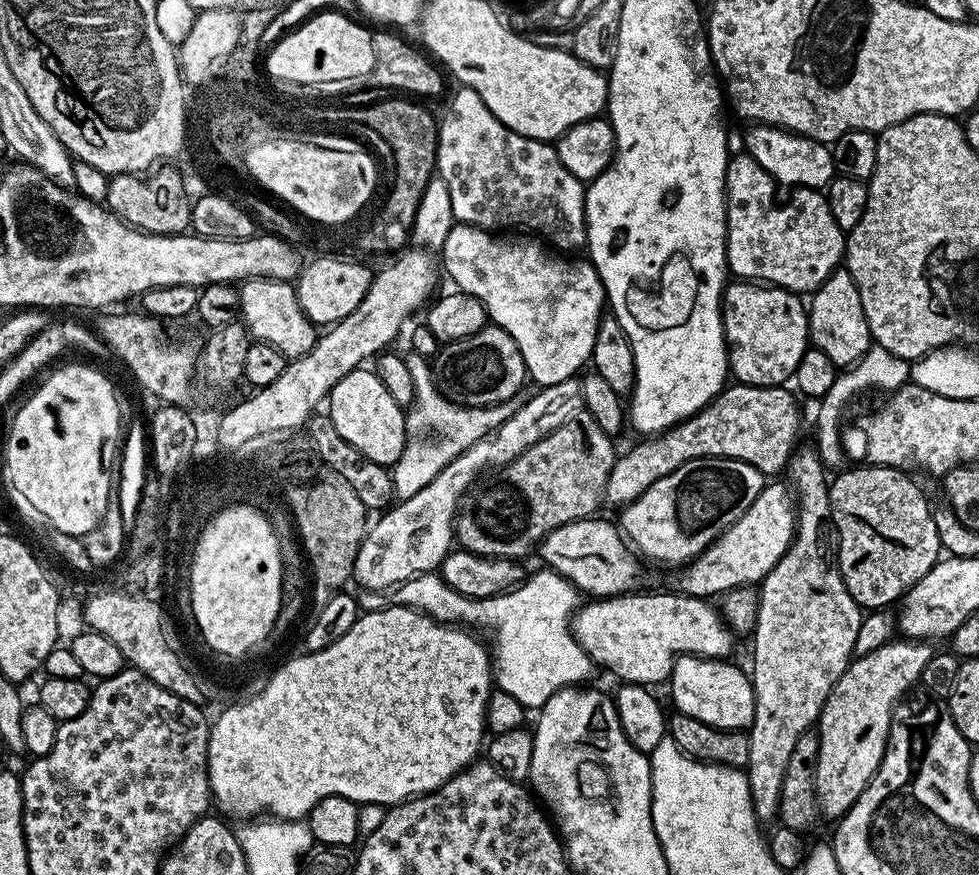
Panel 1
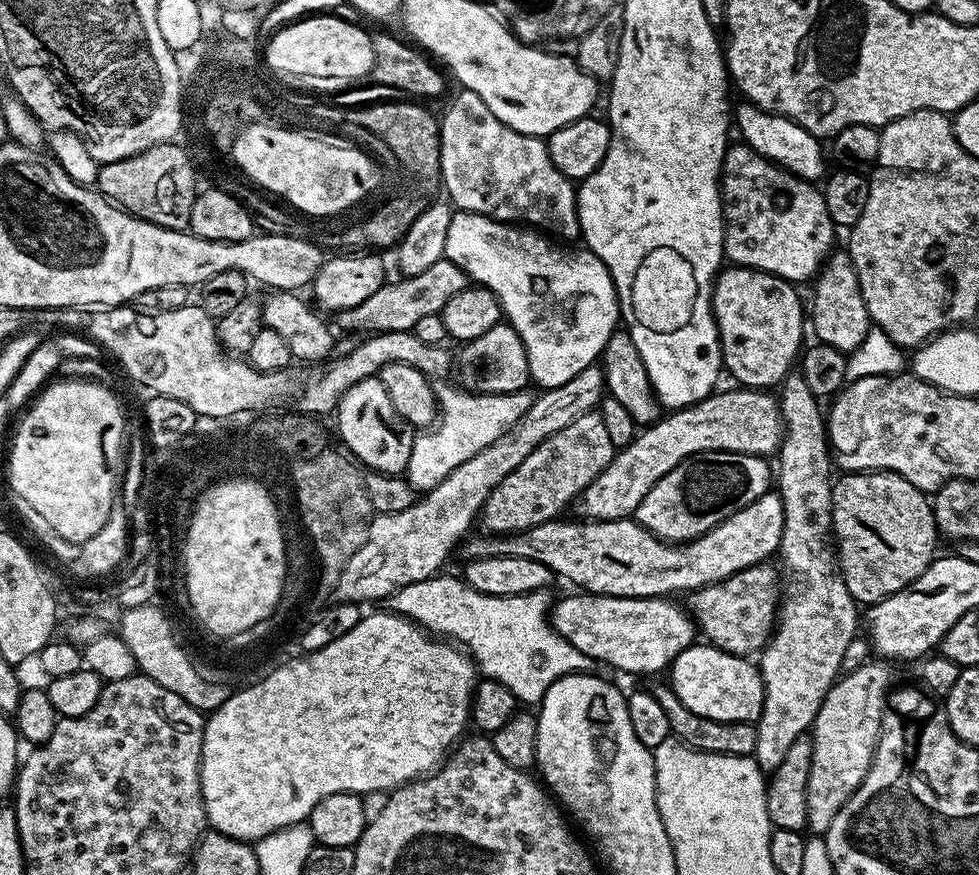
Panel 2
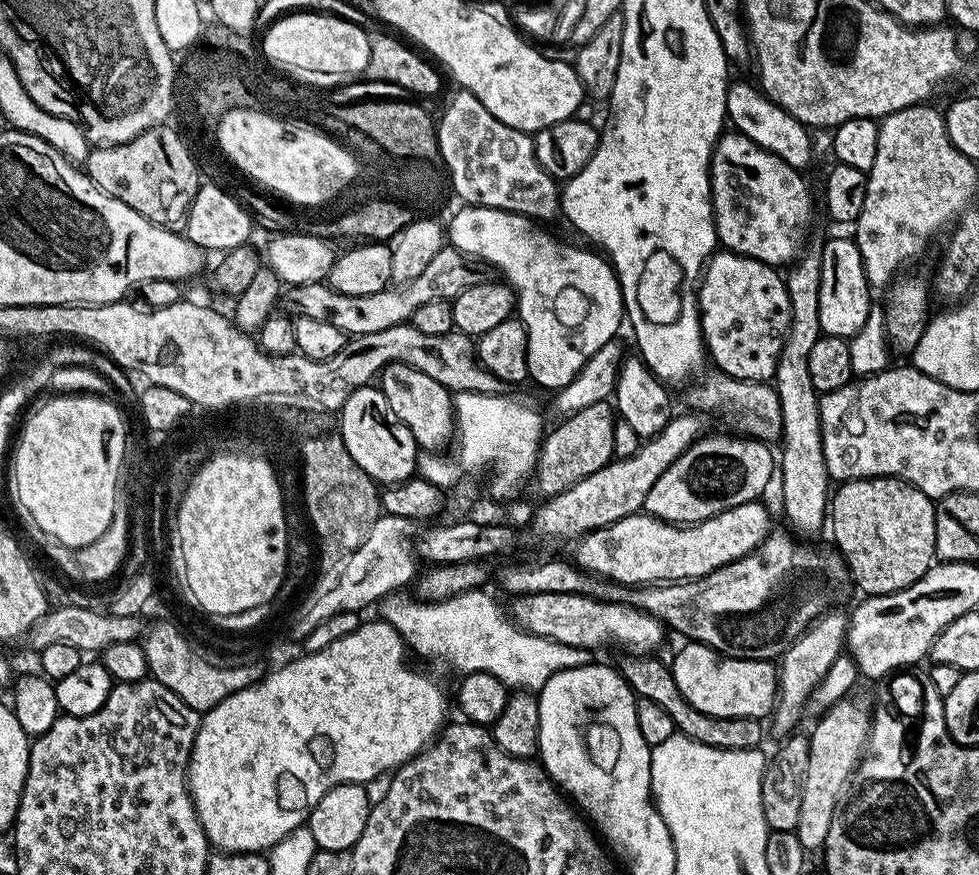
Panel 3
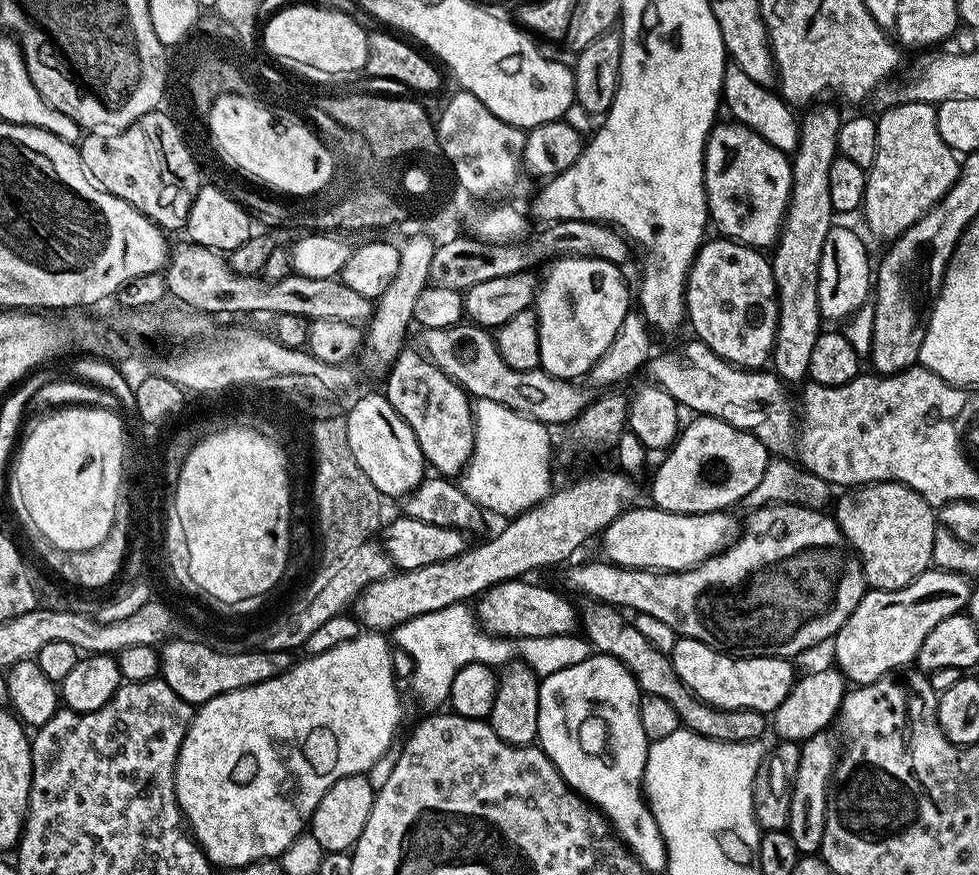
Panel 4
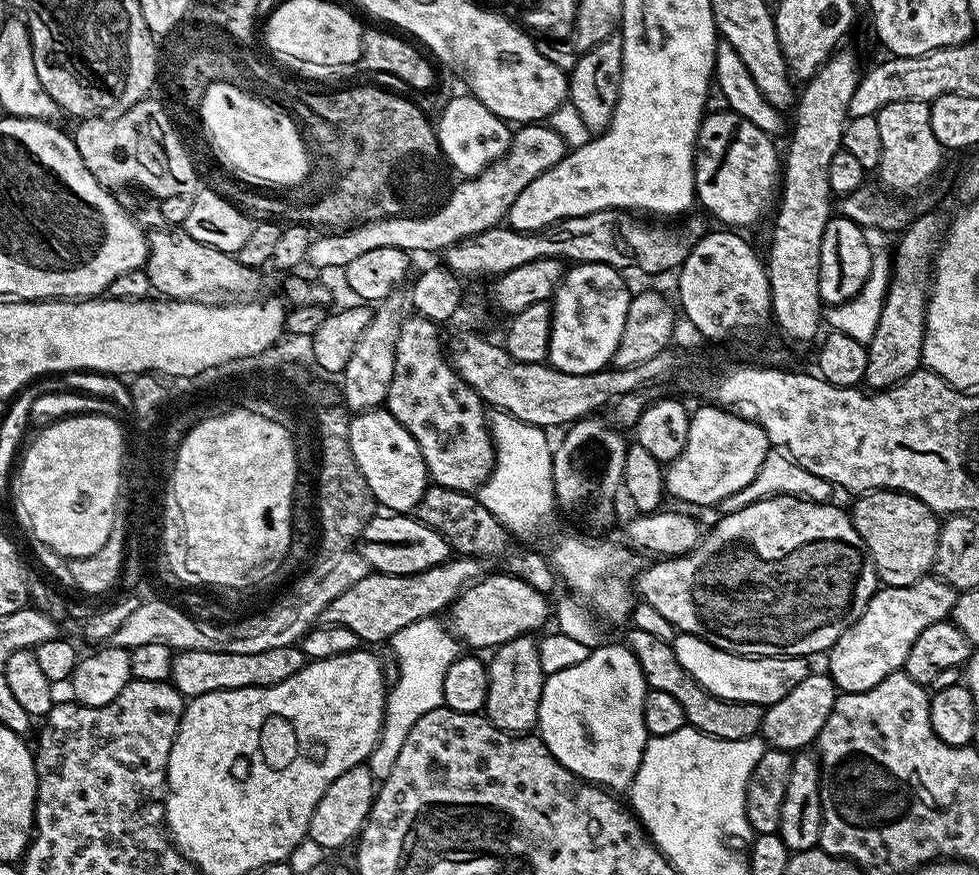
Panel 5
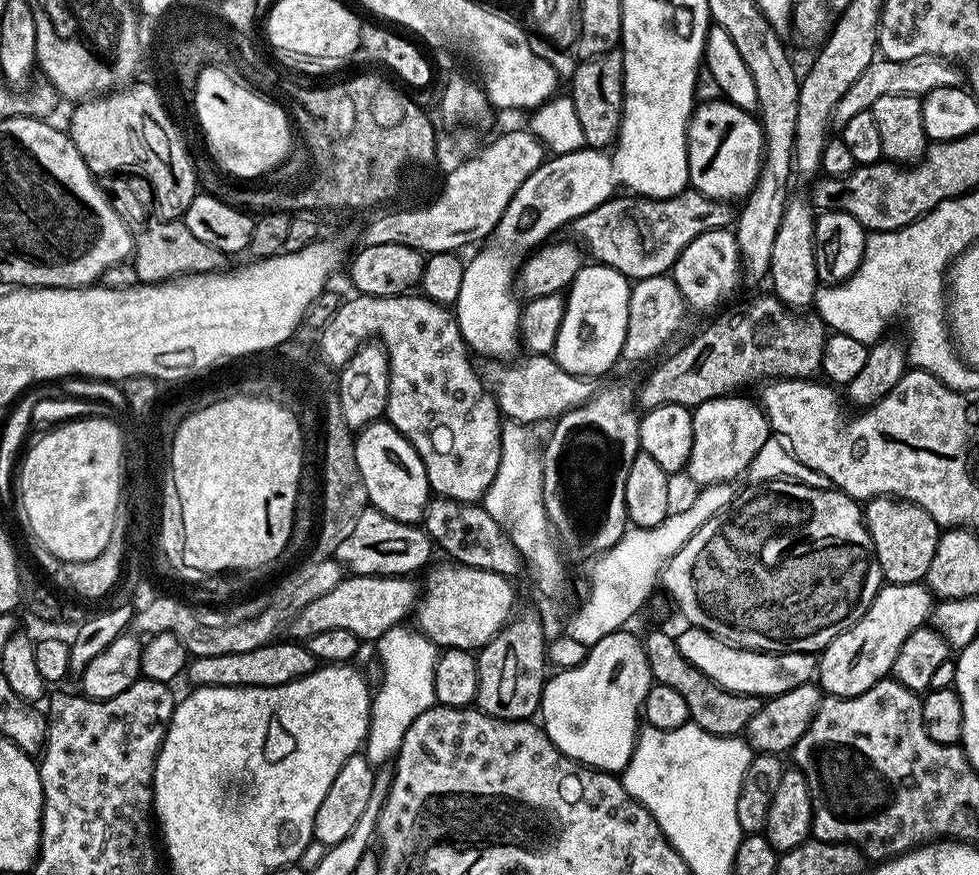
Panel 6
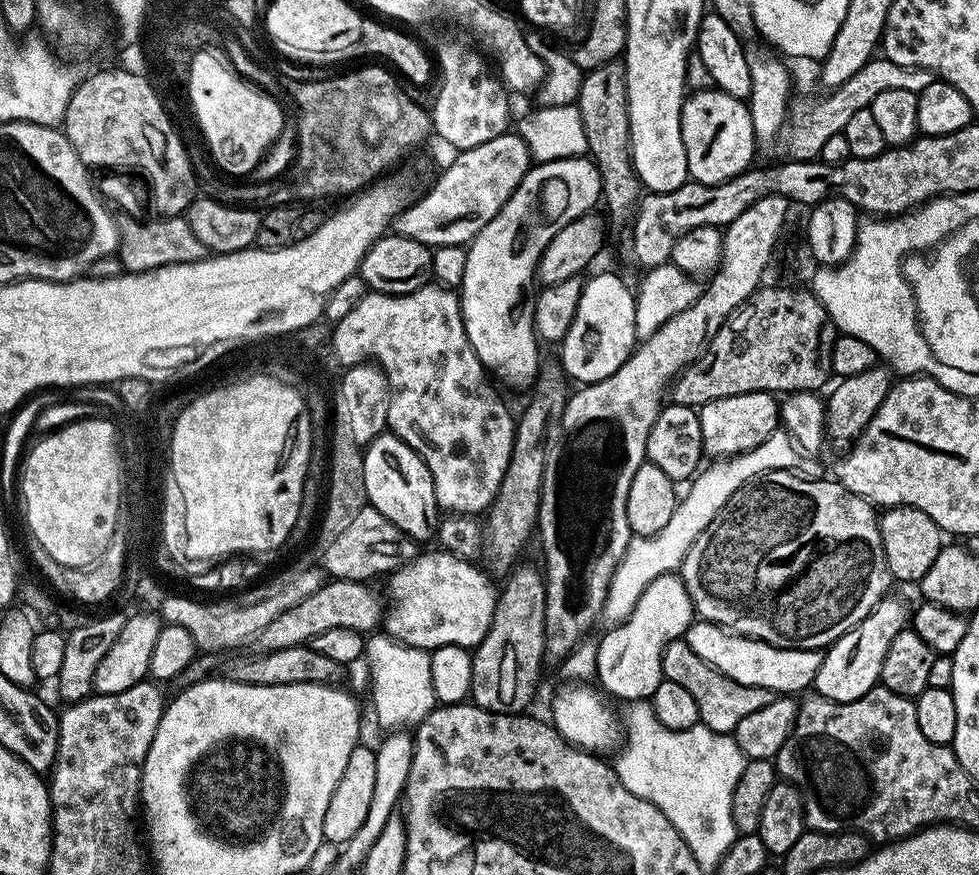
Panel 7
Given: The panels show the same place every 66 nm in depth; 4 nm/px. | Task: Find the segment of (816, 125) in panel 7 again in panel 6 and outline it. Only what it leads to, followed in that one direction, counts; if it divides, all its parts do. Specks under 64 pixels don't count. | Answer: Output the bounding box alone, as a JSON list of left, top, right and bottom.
[832,56,962,129]

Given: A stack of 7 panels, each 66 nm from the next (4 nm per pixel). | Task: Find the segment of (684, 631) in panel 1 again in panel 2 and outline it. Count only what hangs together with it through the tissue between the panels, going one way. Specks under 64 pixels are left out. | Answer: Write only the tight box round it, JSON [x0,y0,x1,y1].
[550,594,698,672]

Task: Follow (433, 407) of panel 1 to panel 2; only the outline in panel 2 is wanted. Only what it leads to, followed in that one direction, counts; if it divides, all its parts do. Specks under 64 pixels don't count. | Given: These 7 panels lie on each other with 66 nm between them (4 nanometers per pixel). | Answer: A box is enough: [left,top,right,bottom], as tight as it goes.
[404,378,537,492]

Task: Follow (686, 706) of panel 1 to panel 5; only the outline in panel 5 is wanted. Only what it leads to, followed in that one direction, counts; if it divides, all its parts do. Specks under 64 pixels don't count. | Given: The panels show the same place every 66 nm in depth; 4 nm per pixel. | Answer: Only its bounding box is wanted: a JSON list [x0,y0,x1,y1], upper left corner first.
[671,632,810,706]

